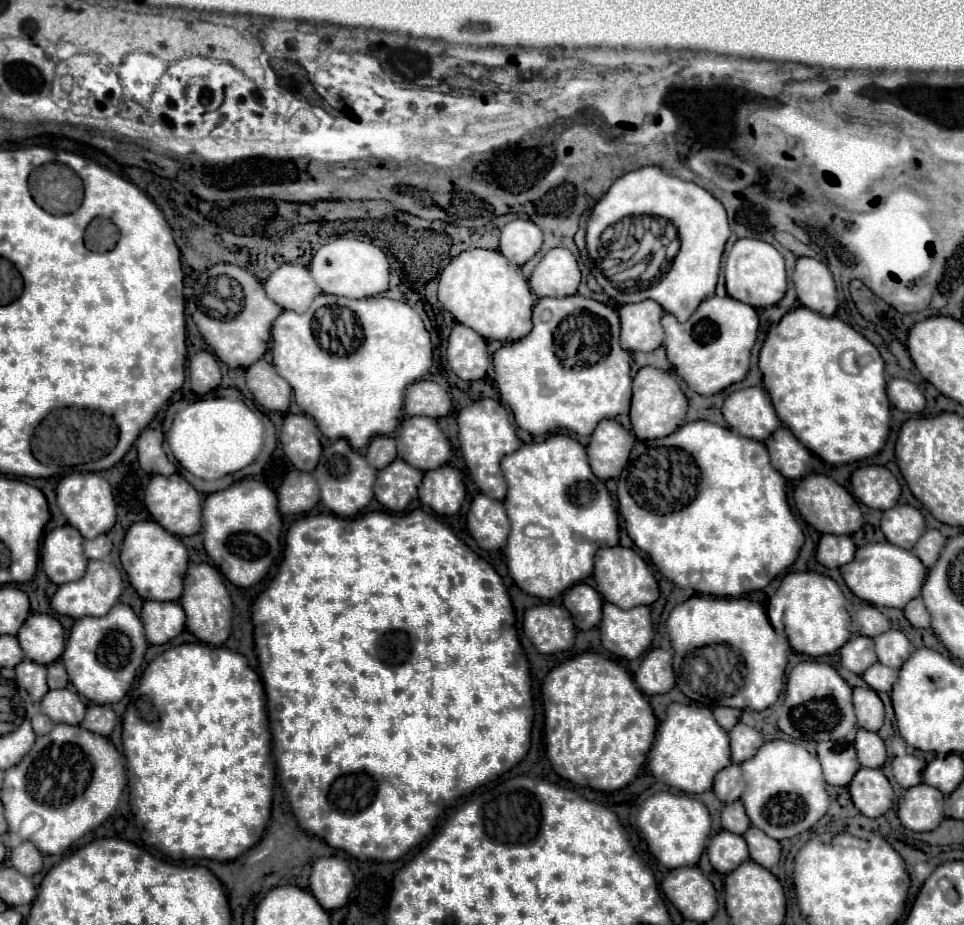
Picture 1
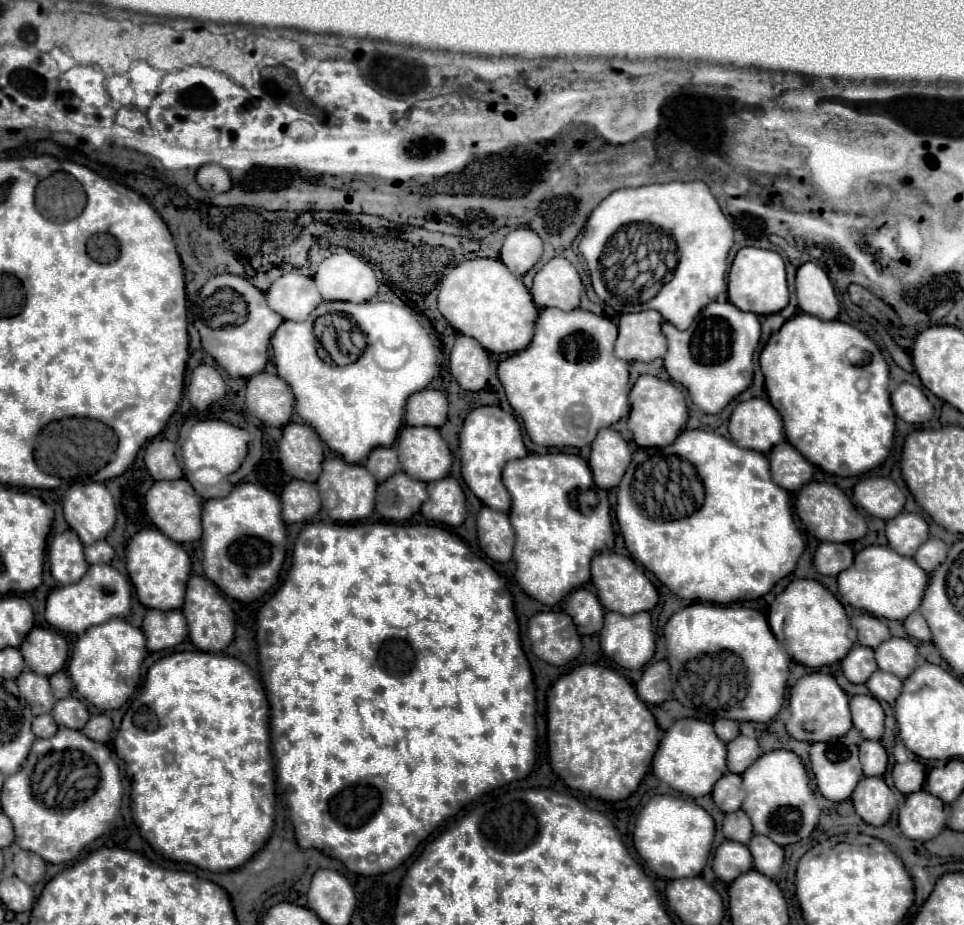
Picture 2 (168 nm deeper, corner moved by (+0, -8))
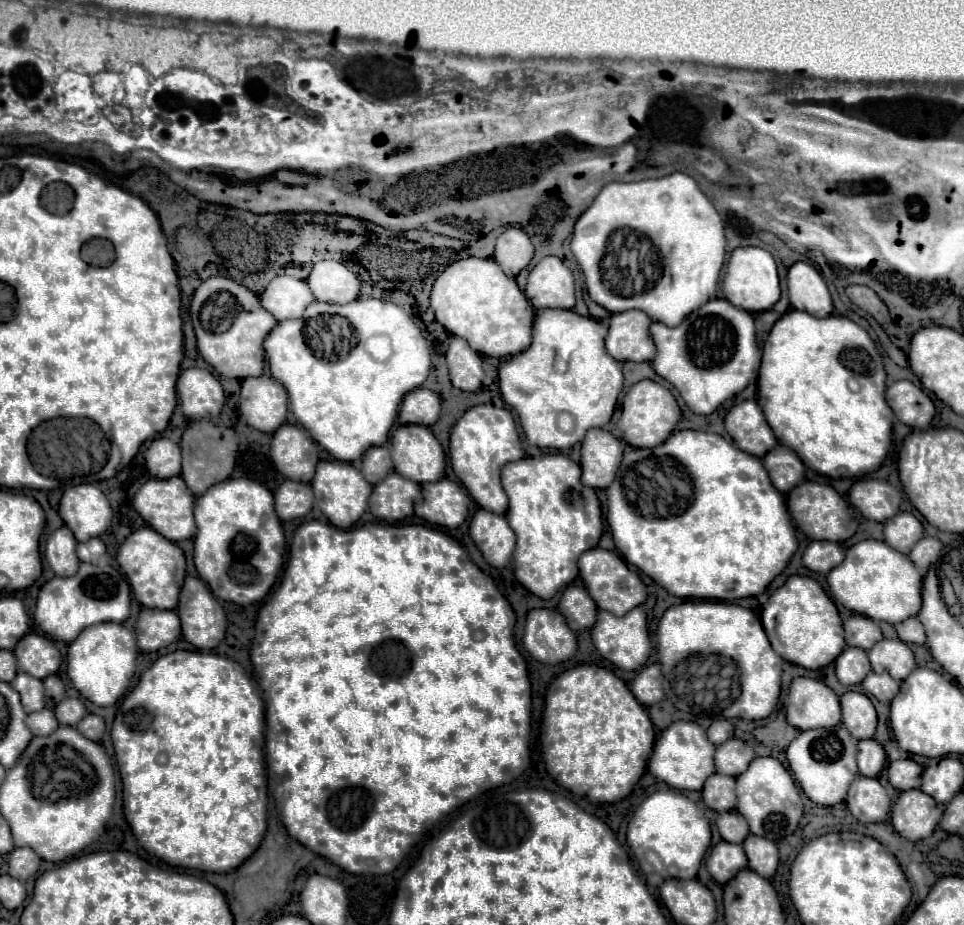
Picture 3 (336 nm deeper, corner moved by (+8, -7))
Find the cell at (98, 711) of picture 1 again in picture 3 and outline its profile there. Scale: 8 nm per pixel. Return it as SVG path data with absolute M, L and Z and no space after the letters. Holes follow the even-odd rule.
M87 714L79 724L77 724L77 730L85 736L85 738L91 738L95 742L99 742L103 738L103 732L105 732L105 720L101 716L95 716L95 714Z

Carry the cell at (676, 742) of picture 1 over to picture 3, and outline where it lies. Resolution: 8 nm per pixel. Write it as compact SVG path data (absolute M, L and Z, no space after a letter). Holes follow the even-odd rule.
M679 720L665 728L653 748L649 758L649 772L677 790L701 790L703 782L715 772L713 766L715 744L707 740L705 730L694 721Z

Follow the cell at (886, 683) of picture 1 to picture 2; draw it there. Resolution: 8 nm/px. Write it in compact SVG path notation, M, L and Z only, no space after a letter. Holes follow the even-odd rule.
M875 671L869 681L865 683L867 689L871 691L871 695L879 701L887 701L889 705L895 703L895 699L901 693L901 679L891 675L891 673L883 673L883 671Z

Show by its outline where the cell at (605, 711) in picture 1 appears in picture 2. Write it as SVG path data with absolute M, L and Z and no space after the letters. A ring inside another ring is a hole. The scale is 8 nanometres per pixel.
M585 664L562 675L547 693L547 747L553 771L567 787L603 801L627 799L638 789L659 745L659 727L633 685L609 667Z

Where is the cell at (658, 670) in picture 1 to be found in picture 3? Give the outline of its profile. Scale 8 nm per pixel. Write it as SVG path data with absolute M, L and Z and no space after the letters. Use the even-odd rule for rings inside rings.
M649 664L645 668L641 668L633 682L631 682L631 692L635 694L635 698L643 704L643 706L651 706L655 702L663 700L663 686L661 686L661 668L659 664Z

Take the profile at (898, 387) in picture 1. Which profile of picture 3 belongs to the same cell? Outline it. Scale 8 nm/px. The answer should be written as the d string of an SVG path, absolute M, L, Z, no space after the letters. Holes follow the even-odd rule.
M911 380L893 382L887 388L887 404L895 416L911 428L927 428L935 416L933 400Z

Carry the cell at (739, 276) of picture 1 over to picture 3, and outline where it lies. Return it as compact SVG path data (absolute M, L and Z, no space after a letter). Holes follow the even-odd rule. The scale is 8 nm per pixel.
M735 248L731 252L727 272L723 278L723 294L733 304L747 312L763 312L771 310L779 300L779 278L777 278L777 264L773 256L763 248Z

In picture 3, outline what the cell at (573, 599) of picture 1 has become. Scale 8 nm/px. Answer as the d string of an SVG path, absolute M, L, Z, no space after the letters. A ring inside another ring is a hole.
M569 586L559 602L559 612L567 618L571 630L585 630L595 624L597 606L583 586Z

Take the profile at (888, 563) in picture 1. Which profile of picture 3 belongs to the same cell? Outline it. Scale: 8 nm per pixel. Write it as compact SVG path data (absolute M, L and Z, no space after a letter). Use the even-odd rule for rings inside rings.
M861 540L853 544L845 560L827 574L827 584L837 602L841 602L851 612L863 614L877 622L899 624L913 618L921 610L921 582L923 576L909 560L909 556L893 550L881 540Z

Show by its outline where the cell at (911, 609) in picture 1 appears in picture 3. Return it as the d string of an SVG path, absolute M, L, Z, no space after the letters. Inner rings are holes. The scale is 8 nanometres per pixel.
M909 618L901 624L897 624L895 628L897 628L899 638L907 644L923 644L925 642L925 630L917 618Z

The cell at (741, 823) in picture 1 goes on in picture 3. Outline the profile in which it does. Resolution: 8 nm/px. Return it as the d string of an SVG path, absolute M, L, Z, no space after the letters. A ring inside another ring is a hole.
M729 810L729 812L719 814L717 816L717 828L719 828L719 834L723 836L725 842L743 844L743 838L749 836L747 820L737 810Z

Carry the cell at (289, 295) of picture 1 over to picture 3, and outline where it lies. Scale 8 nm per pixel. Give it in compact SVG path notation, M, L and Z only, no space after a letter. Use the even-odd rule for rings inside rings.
M277 276L261 294L261 304L279 322L303 318L303 310L315 300L305 280L291 276Z

